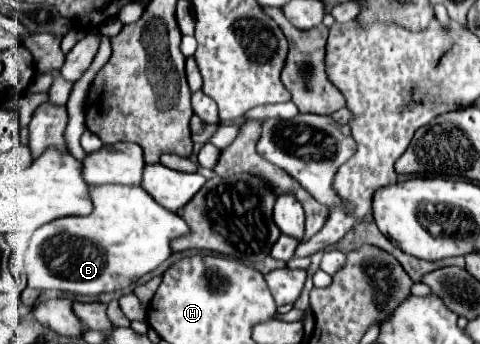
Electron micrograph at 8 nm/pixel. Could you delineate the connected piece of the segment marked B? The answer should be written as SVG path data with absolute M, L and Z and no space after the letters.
M100 184L100 186L90 186L88 192L94 204L88 216L68 216L68 218L52 220L40 226L30 238L24 256L24 268L26 268L30 288L54 288L62 292L88 294L88 296L124 290L136 280L140 280L144 274L158 268L172 254L170 240L190 232L188 224L176 212L162 208L140 186Z

